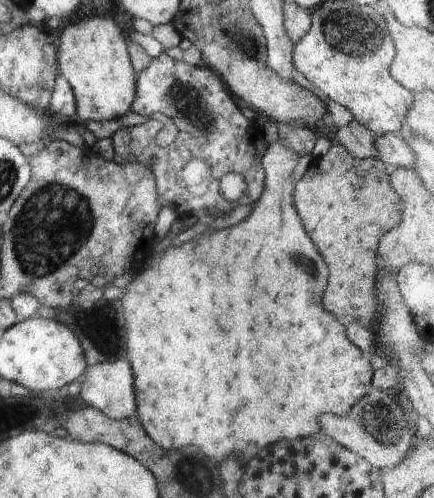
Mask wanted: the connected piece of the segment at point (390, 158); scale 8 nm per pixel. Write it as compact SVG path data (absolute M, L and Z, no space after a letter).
M390 133L375 139L378 158L390 170L415 168L416 156L404 139L403 133Z

